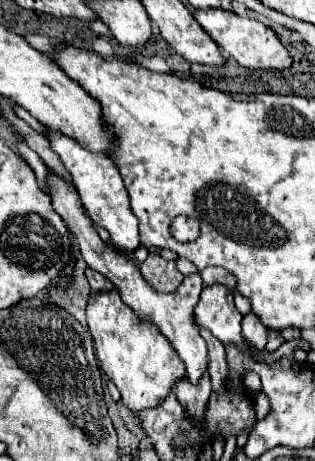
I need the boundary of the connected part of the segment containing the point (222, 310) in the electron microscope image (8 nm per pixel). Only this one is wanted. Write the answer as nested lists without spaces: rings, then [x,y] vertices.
[[[223,285],[205,287],[195,307],[195,321],[207,327],[225,347],[235,345],[245,351],[249,343],[241,335],[243,315],[233,305],[233,293]]]

